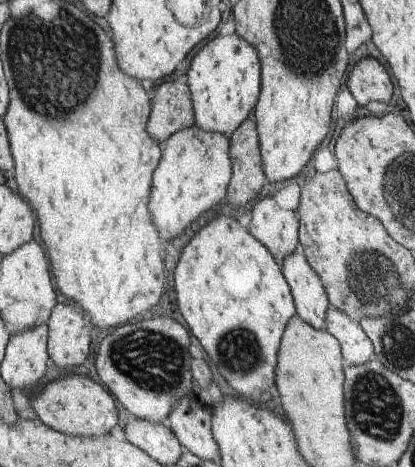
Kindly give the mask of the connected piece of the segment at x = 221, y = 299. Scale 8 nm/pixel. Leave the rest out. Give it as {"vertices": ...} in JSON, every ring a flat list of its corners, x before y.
{"vertices":[[219,215,192,236,182,249,175,268,177,305,192,334,205,346,203,349,207,350,223,378,227,378,227,384,261,406,272,399,271,388,276,386,282,338,290,320,298,312,294,292,282,267,270,248,245,230,235,218]]}

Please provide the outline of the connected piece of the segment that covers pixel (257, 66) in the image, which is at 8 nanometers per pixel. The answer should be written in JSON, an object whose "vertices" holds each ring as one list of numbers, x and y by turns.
{"vertices":[[239,34,217,35,194,56,187,79,194,99,196,124,206,131,220,132,231,137,247,117,255,112,262,91,262,60,258,50]]}

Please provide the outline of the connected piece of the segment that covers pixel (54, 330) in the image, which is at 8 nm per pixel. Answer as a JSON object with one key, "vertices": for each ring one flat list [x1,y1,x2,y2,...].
{"vertices":[[59,303,48,320,50,326,50,355,59,368,81,370,91,350,87,316,81,309]]}

